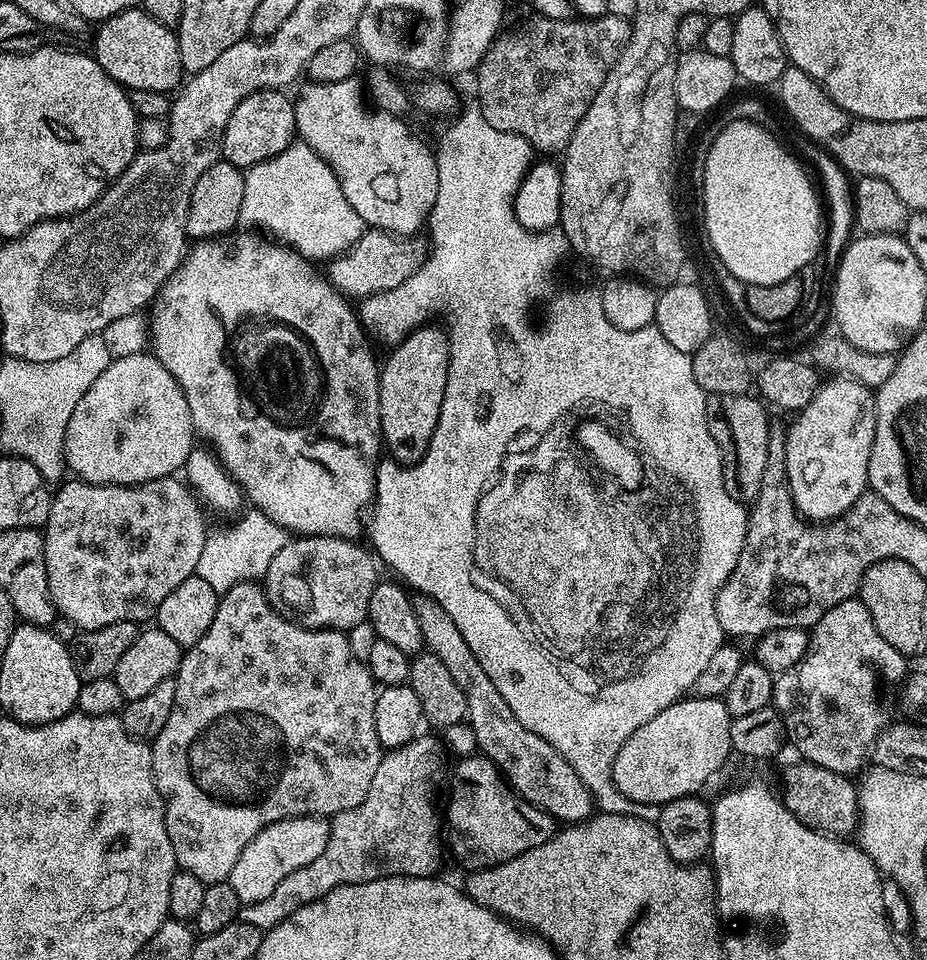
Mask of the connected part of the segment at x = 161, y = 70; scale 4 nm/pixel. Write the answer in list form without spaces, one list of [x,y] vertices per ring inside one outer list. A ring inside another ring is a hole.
[[[137,6],[111,16],[99,25],[96,32],[96,61],[125,89],[158,90],[165,94],[179,89],[185,75],[176,41],[177,33],[158,22],[143,7]]]

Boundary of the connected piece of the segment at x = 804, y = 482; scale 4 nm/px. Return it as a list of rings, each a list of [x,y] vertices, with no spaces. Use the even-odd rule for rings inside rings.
[[[843,378],[829,379],[816,392],[815,398],[806,405],[806,407],[798,413],[795,413],[793,422],[789,428],[786,428],[784,437],[784,475],[788,482],[788,488],[792,492],[792,500],[796,503],[796,511],[801,516],[812,522],[831,522],[840,516],[843,512],[849,512],[854,506],[854,502],[858,502],[858,498],[864,495],[868,488],[868,463],[870,462],[870,450],[874,446],[874,430],[876,429],[876,397],[869,389],[863,388],[858,382],[853,380],[845,380]]]

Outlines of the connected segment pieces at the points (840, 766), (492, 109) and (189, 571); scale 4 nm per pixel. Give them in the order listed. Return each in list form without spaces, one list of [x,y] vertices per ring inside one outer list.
[[[859,598],[843,600],[826,610],[816,627],[811,629],[804,657],[790,666],[790,670],[775,673],[772,682],[771,707],[782,718],[787,743],[796,747],[800,755],[797,757],[809,764],[826,766],[826,770],[834,770],[834,774],[855,777],[855,772],[859,773],[865,767],[863,764],[869,763],[872,746],[880,733],[893,723],[894,697],[898,686],[906,679],[908,664],[906,657],[878,634],[870,610],[866,610]]]
[[[539,14],[533,15],[533,17],[533,20],[526,21],[521,28],[516,28],[513,32],[506,33],[507,31],[505,31],[503,34],[497,35],[494,43],[488,47],[486,54],[482,58],[482,62],[474,69],[474,77],[476,76],[476,92],[480,95],[476,96],[478,97],[478,103],[482,114],[485,115],[486,121],[490,122],[490,125],[494,126],[495,129],[520,135],[537,153],[556,152],[556,154],[560,154],[567,148],[570,138],[574,134],[578,122],[586,114],[586,110],[590,106],[594,94],[598,94],[602,82],[606,82],[608,72],[616,65],[616,60],[622,54],[624,47],[628,44],[628,40],[632,36],[632,25],[625,17],[611,14],[599,16],[596,20],[589,20],[587,18],[551,20]]]
[[[171,475],[164,476],[160,480],[147,481],[144,484],[136,484],[132,487],[126,485],[94,485],[77,478],[68,478],[55,489],[48,521],[43,526],[44,534],[44,557],[46,558],[46,578],[48,589],[52,595],[52,604],[59,615],[70,618],[71,622],[77,624],[80,630],[93,632],[99,628],[105,628],[118,622],[134,620],[143,622],[151,621],[155,617],[158,606],[170,595],[186,578],[196,575],[198,558],[202,554],[202,546],[206,539],[204,532],[204,516],[200,513],[201,505],[194,495],[193,489],[183,479],[176,480]]]

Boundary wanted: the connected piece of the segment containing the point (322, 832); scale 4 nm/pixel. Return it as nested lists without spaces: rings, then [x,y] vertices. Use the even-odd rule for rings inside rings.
[[[291,816],[266,825],[257,836],[250,838],[246,850],[238,854],[238,862],[234,862],[234,870],[230,870],[227,879],[227,883],[234,886],[234,894],[238,894],[241,905],[262,902],[286,874],[294,874],[294,870],[302,870],[302,866],[314,862],[314,858],[326,850],[331,829],[331,823],[322,816]]]

